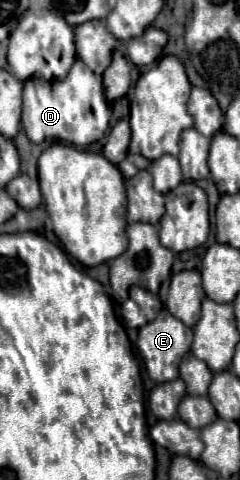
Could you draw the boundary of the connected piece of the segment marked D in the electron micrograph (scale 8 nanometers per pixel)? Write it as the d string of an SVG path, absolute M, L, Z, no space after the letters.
M77 60L73 68L69 70L69 76L65 80L53 80L49 84L41 84L39 80L27 80L23 88L23 130L29 136L31 142L39 144L45 138L59 138L75 146L87 146L101 136L97 134L93 114L89 110L89 92L87 78L83 80L83 62Z

